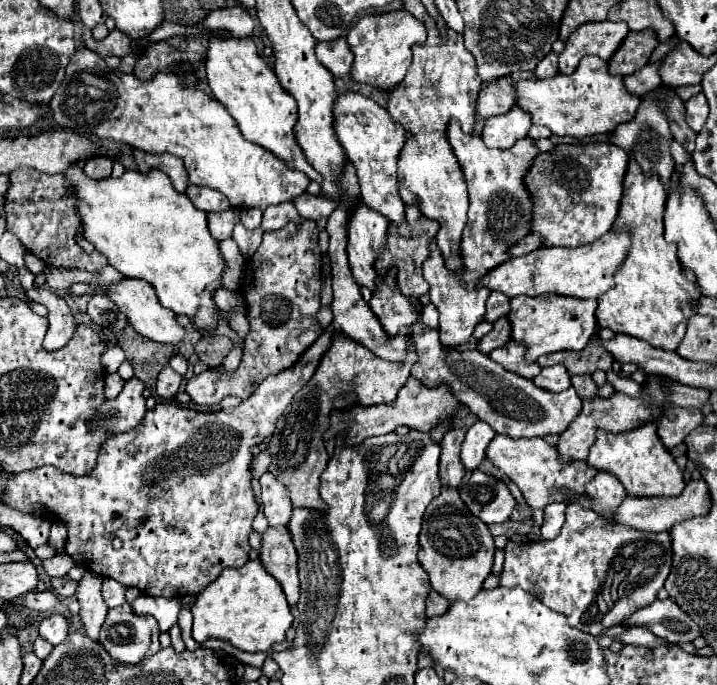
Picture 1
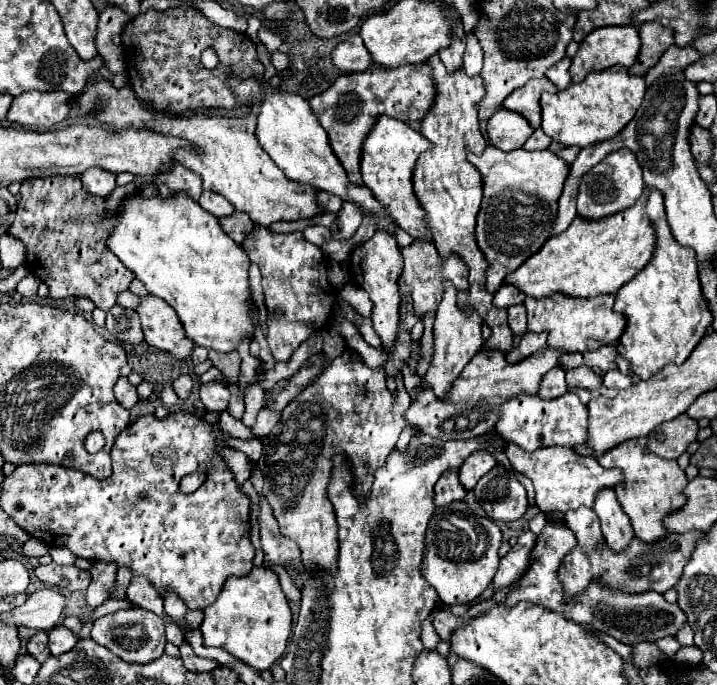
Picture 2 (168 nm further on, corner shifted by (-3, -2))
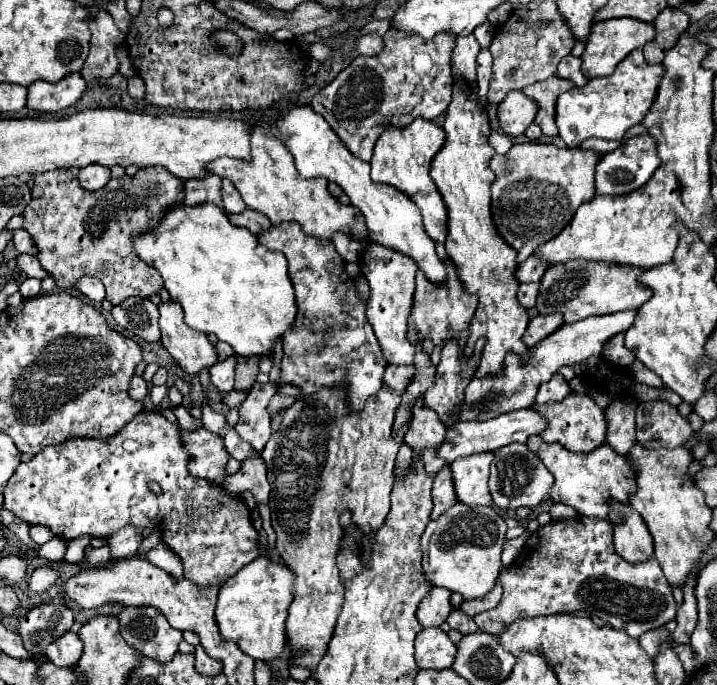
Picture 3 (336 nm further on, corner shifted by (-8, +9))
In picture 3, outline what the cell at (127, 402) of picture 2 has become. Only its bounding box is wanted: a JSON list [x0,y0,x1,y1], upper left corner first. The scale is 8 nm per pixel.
[128,375,148,401]

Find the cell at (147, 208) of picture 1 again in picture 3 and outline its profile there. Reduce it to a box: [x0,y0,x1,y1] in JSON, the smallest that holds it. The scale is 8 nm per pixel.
[132,203,296,355]

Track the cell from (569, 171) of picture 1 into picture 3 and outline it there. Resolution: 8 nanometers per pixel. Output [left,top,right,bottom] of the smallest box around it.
[596,135,660,195]

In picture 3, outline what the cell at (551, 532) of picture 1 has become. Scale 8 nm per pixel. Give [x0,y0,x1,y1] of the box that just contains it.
[474,517,676,639]

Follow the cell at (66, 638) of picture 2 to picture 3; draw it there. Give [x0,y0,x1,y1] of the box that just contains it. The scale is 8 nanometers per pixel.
[46,633,82,667]

